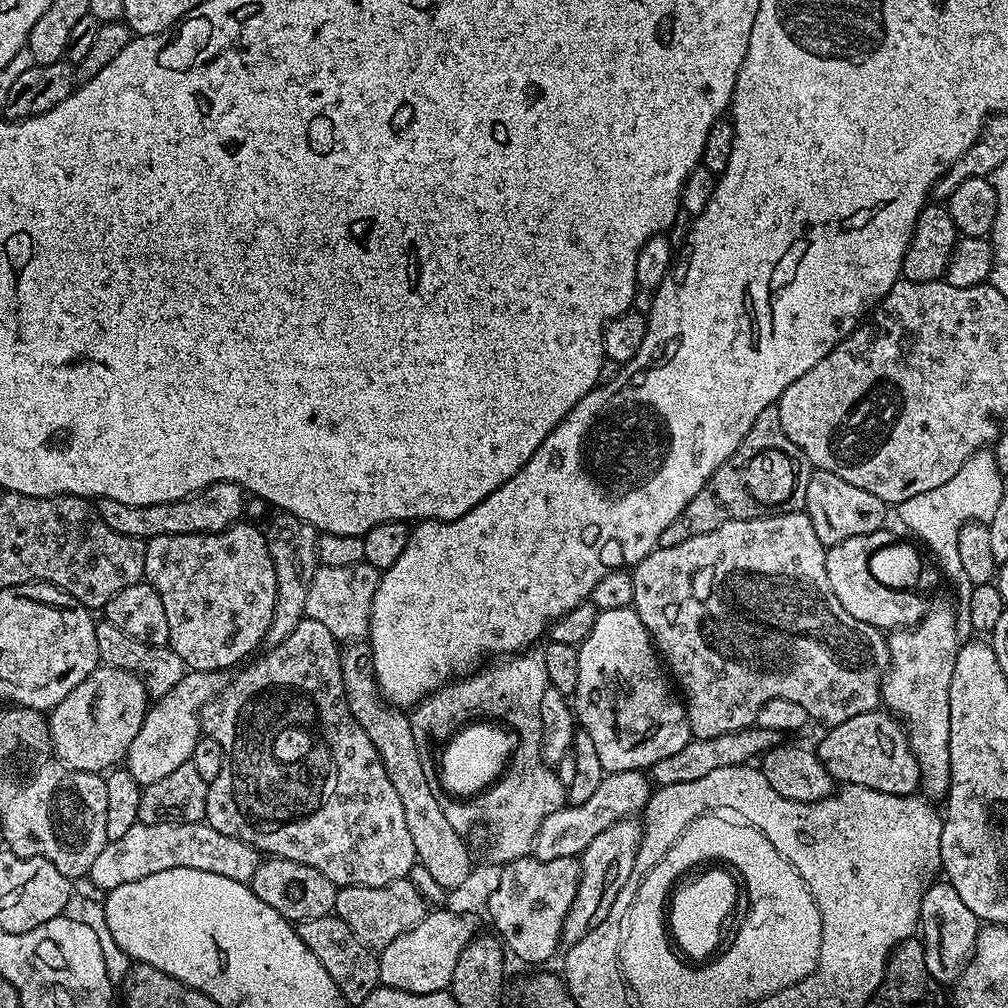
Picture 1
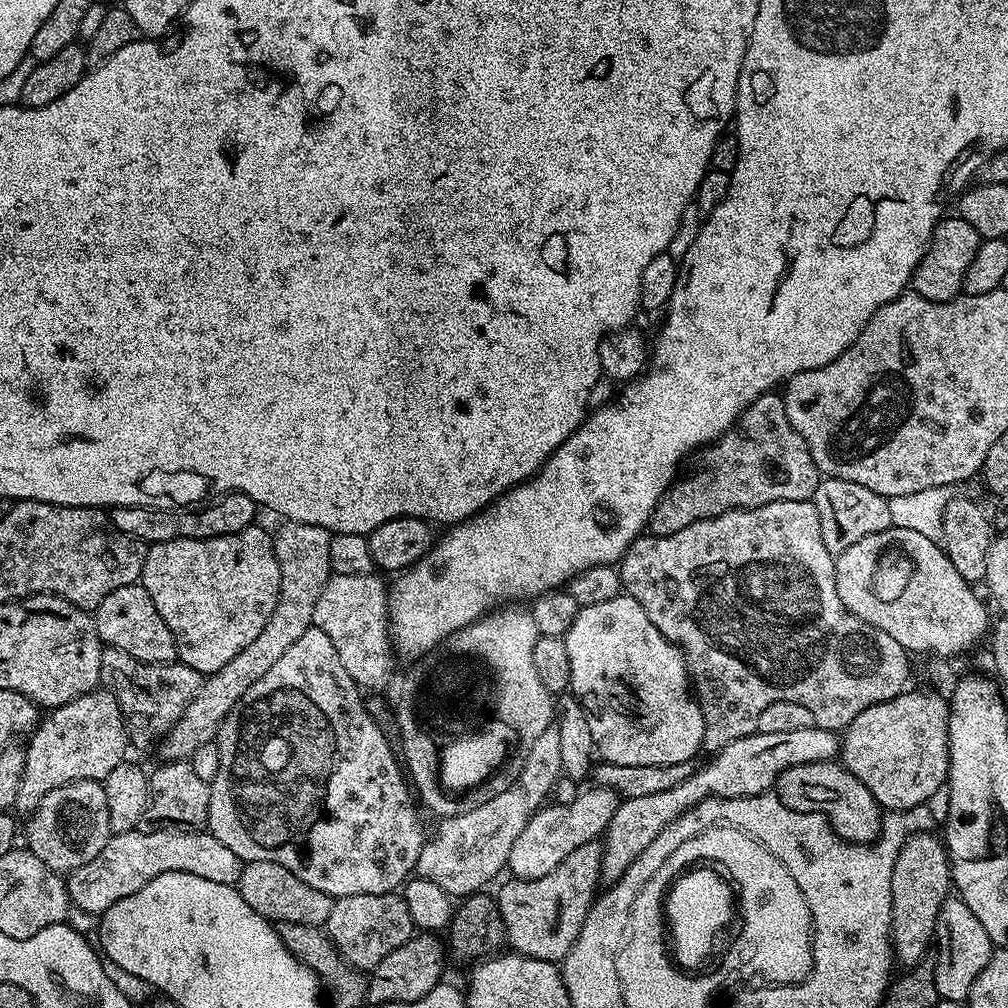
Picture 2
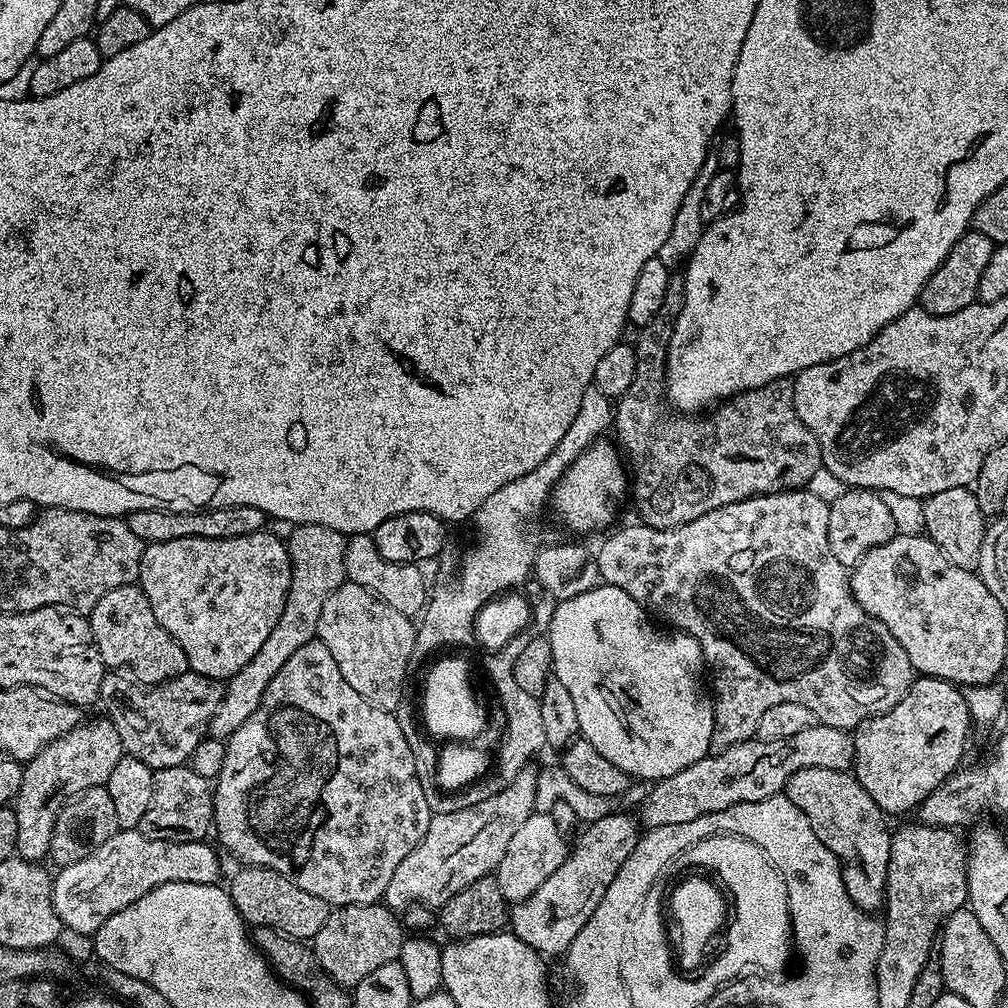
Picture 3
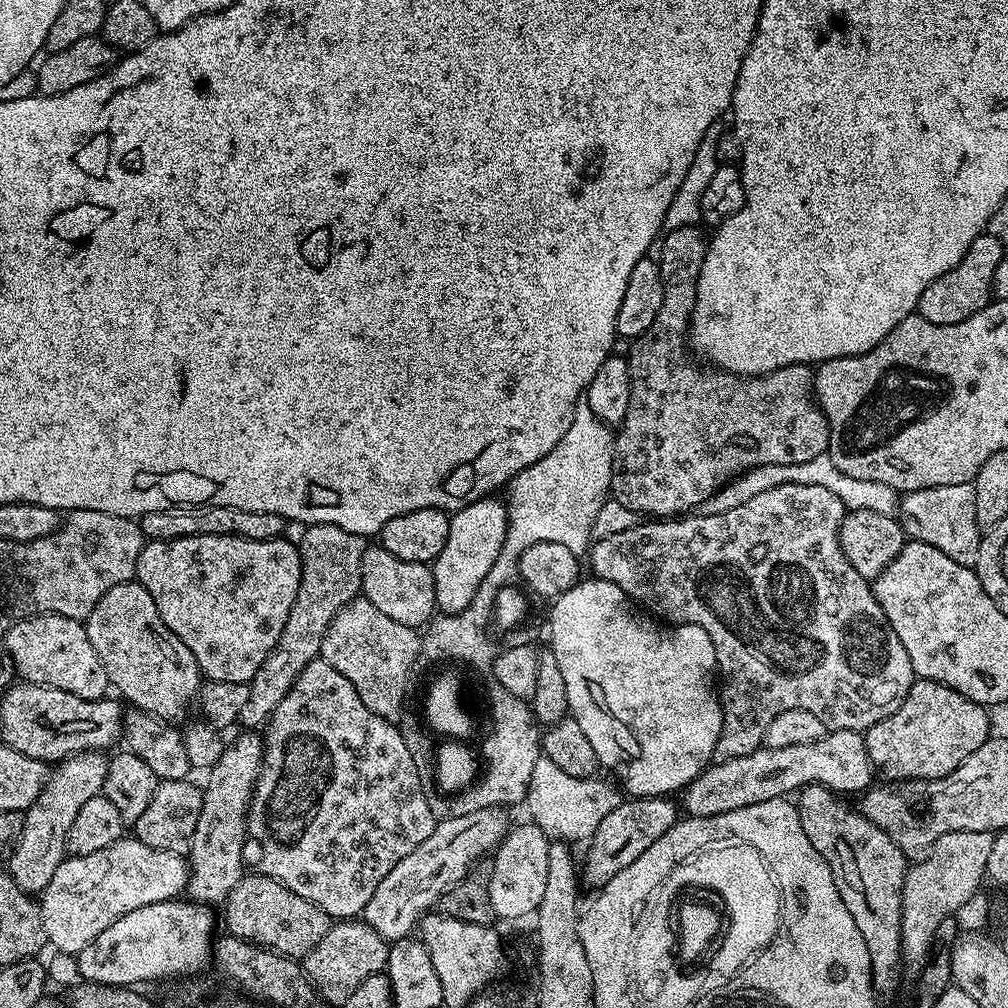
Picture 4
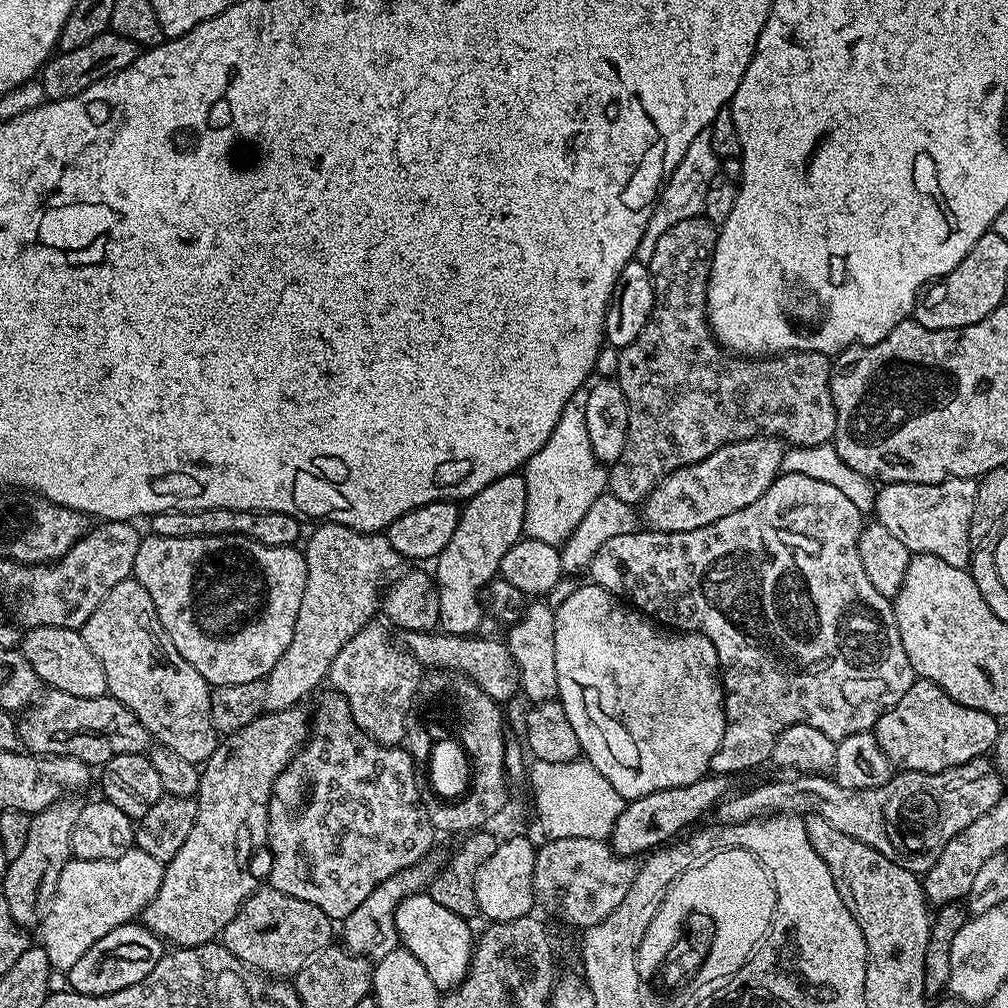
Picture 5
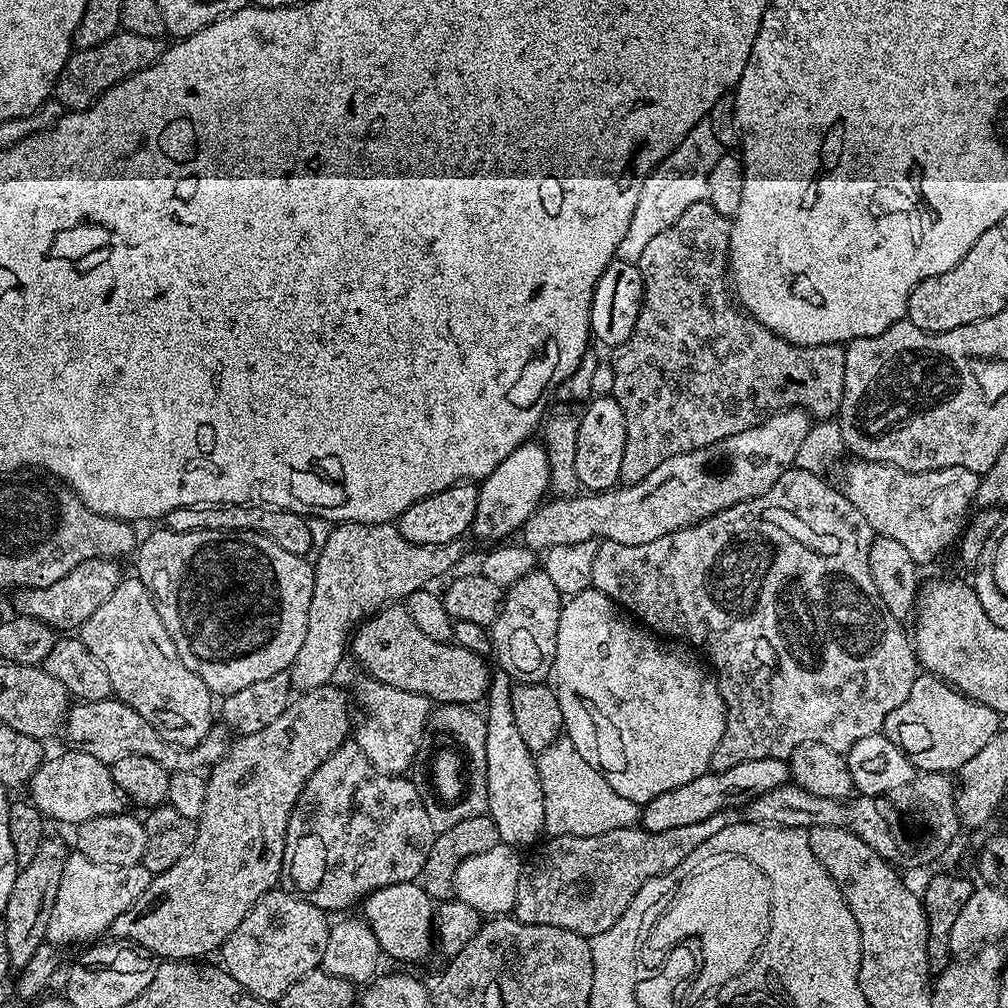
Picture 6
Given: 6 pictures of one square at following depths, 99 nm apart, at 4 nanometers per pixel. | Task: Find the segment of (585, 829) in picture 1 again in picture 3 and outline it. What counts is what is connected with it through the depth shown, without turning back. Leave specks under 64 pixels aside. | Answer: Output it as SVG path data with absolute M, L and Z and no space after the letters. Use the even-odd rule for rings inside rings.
M544 810L533 812L530 818L526 818L526 822L522 822L522 827L514 834L502 862L496 867L494 875L504 899L515 902L530 898L538 886L542 886L542 882L546 882L546 878L550 878L550 874L562 866L569 851L569 841L564 834L558 832L554 818Z

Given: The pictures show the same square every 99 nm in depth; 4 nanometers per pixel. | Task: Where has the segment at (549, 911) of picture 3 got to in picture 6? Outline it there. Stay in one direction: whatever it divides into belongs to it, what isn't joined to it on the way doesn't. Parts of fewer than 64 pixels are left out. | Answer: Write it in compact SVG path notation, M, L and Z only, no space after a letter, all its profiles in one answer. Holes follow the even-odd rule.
M774 758L743 760L738 762L738 766L730 766L730 770L721 772L709 770L694 778L694 782L686 782L686 786L678 786L674 790L666 790L666 794L658 794L658 798L643 805L642 826L647 832L674 830L674 826L690 826L694 822L702 822L702 818L725 812L728 808L740 808L749 804L754 798L789 783L789 780L787 763Z

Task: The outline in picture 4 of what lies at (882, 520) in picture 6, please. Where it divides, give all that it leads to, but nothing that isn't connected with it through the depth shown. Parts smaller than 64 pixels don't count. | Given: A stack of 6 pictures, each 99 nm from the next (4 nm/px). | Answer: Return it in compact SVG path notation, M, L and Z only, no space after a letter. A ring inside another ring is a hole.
M971 484L934 486L903 493L900 496L898 519L905 537L921 540L942 550L946 558L954 558L954 562L962 566L970 568L975 565L982 529L978 526L978 514L974 510L974 490Z

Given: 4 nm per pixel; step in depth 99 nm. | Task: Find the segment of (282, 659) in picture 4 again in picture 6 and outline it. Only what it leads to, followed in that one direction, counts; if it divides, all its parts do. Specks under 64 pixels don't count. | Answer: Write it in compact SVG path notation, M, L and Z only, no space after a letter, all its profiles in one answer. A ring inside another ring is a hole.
M389 522L387 524L336 524L335 527L329 531L326 538L326 546L318 549L317 560L314 560L314 567L316 573L314 574L314 598L310 598L310 610L308 611L308 621L306 622L306 642L302 646L302 650L298 650L298 658L294 658L292 667L290 669L290 679L292 681L293 689L300 692L308 692L312 688L317 688L323 684L329 683L333 679L332 675L340 668L340 663L343 662L344 656L346 660L346 653L350 648L350 637L357 627L364 623L369 616L375 612L380 612L382 609L395 605L397 602L407 601L408 597L412 596L418 591L427 589L428 584L435 576L444 576L460 559L464 556L463 539L451 540L445 544L415 544L414 542L406 542L406 538L402 538L399 527L395 523Z

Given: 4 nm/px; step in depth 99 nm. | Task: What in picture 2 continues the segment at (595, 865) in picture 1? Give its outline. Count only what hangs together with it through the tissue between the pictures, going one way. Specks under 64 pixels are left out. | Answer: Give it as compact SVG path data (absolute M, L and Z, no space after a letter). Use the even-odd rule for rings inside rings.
M807 728L806 730L793 730L787 734L762 734L753 732L746 738L738 738L738 742L730 742L730 746L719 749L715 753L716 761L713 764L704 764L693 771L686 782L678 782L671 790L666 790L666 794L650 794L643 798L621 799L620 805L614 810L614 818L610 818L608 831L602 837L604 853L602 854L602 870L600 879L605 885L611 886L626 874L626 866L662 834L662 830L674 822L674 818L683 816L691 808L700 808L706 798L717 796L725 800L726 798L746 798L747 796L765 795L775 785L776 779L790 766L802 766L802 762L822 762L823 760L836 760L840 751L841 737L837 733L825 728Z

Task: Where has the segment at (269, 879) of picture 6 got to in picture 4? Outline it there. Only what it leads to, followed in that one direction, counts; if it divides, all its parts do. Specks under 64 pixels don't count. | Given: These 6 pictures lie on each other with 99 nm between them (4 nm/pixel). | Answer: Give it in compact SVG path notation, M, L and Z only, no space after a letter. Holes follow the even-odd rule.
M241 731L241 736L224 749L222 758L207 773L208 781L203 781L202 814L198 814L198 826L194 826L194 838L186 853L188 861L187 899L205 906L220 906L228 899L230 890L238 886L241 876L245 875L244 840L248 836L248 806L252 803L252 791L264 761L264 741L255 731Z

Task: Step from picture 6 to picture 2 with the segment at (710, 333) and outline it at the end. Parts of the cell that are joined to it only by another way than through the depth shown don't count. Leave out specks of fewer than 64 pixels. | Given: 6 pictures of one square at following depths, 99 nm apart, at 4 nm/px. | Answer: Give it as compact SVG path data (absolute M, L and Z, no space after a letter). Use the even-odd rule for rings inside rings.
M775 391L759 396L715 444L707 445L695 456L682 475L664 491L664 497L648 519L646 528L651 535L678 534L678 530L686 530L694 522L735 508L757 508L783 500L811 500L822 479L820 467L814 462L802 434L786 418L783 395Z

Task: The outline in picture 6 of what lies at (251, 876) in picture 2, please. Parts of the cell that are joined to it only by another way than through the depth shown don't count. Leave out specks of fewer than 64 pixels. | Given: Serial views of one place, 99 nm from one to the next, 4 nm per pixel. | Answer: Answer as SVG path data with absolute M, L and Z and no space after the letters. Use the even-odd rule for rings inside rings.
M273 890L238 922L238 930L226 938L218 956L224 959L222 967L232 975L234 982L258 998L278 1002L294 982L321 967L329 927L330 920L323 908L287 890Z

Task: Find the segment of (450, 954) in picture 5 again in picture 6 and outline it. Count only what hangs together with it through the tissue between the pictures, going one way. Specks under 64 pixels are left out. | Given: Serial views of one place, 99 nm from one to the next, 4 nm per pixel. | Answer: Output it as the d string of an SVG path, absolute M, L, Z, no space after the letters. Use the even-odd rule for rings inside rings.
M419 883L395 884L374 890L362 901L363 919L378 938L380 951L396 960L424 960L434 948L434 902Z

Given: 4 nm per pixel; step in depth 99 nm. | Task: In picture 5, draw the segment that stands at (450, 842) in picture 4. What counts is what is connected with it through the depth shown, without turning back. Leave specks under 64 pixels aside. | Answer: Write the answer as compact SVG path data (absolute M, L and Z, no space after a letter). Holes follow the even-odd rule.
M425 858L419 864L386 878L386 882L382 882L382 886L378 886L374 890L374 894L370 894L370 898L366 898L366 902L362 902L362 906L358 906L358 910L354 910L354 914L350 914L342 921L343 947L351 955L369 962L377 962L385 958L386 954L390 954L400 944L400 935L396 929L397 906L407 896L414 896L417 892L425 891L432 879L436 877L437 871L438 864L435 864L432 858Z

